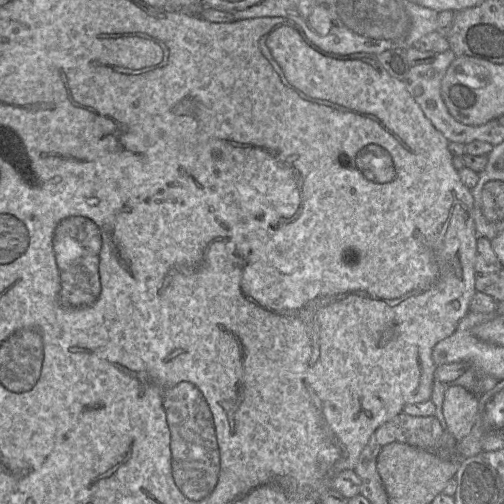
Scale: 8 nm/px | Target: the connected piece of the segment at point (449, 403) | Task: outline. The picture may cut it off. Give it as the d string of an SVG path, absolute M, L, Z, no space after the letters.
M452 385L446 391L443 401L443 415L446 428L457 442L466 437L474 424L478 411L479 395L464 387Z

